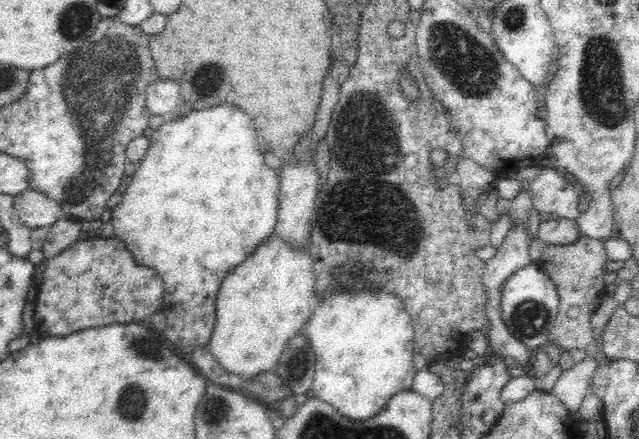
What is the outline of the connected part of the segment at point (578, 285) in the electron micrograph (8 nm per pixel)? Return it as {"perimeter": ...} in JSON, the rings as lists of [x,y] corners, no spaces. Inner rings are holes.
{"perimeter":[[[582,236],[570,244],[548,244],[548,246],[537,263],[554,281],[558,289],[558,297],[560,297],[559,312],[549,337],[549,343],[556,345],[560,350],[582,350],[587,356],[595,357],[600,350],[600,344],[593,335],[590,322],[592,314],[606,295],[604,265],[608,257],[603,241]]]}

